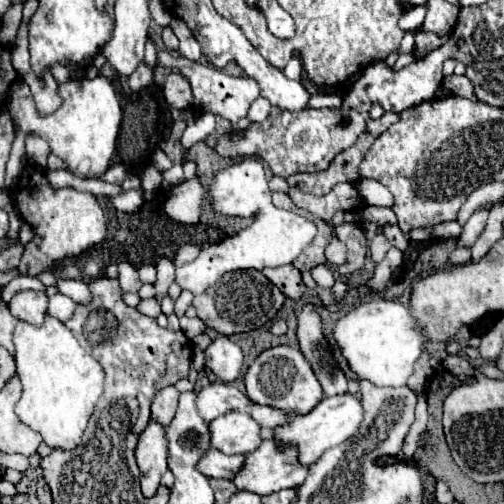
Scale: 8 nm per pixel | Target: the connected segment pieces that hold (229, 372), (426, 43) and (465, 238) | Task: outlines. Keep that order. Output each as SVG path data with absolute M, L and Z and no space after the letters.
M218 336L206 350L206 366L222 380L234 382L240 376L244 354L236 342L226 336Z
M416 30L414 32L414 38L416 38L416 46L414 46L414 56L416 58L424 58L428 52L432 52L432 50L436 50L436 48L440 48L442 44L446 44L448 42L448 34L446 36L438 36L438 34L434 34L434 32L426 32L426 30Z
M476 210L476 212L472 214L472 218L464 224L462 234L460 234L458 240L456 240L456 246L472 248L474 242L478 240L478 236L482 234L484 226L486 226L486 218L488 218L488 210Z

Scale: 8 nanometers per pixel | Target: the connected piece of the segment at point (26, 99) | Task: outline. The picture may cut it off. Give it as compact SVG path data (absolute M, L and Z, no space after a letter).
M104 76L82 82L70 80L68 84L60 84L60 94L64 98L64 104L54 114L40 116L36 112L28 84L14 82L10 86L6 104L12 120L18 126L18 134L10 150L10 160L6 164L6 192L12 190L24 170L24 138L28 132L42 136L50 144L50 150L66 162L68 170L80 178L100 178L110 168L116 154L116 138L123 118L120 100L112 84Z

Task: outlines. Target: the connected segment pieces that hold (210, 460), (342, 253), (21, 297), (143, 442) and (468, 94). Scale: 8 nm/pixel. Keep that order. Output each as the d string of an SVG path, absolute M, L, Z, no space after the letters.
M210 448L204 458L200 460L198 468L204 476L208 478L234 478L234 472L238 472L238 468L242 468L246 460L246 454L242 456L228 456L228 454L222 454L218 452L216 448Z
M334 236L334 238L330 238L324 256L326 256L328 264L332 264L332 266L340 266L340 264L346 262L346 246Z
M22 290L22 292L14 294L14 298L8 302L8 308L10 308L12 316L16 316L18 320L40 326L44 322L44 316L46 316L48 298L44 292Z
M150 420L146 430L140 434L138 446L136 446L136 462L140 466L140 484L142 494L146 498L154 496L162 474L168 470L166 466L166 428L158 424L156 420Z
M452 74L452 76L446 76L442 84L444 84L444 88L448 88L448 90L450 90L452 94L456 94L456 96L464 96L464 98L470 98L470 100L478 100L476 94L474 94L472 82L470 82L466 76L456 76L456 74Z

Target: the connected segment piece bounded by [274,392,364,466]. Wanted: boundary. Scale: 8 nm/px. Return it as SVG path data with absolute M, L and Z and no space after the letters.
M346 392L346 394L340 394L340 396L322 398L312 412L308 412L304 416L298 416L288 426L276 428L274 438L278 442L282 442L284 446L286 444L298 446L300 448L300 462L304 466L310 466L324 454L324 450L346 442L358 430L358 424L362 422L362 416L364 416L364 408L362 408L360 394L348 394Z

